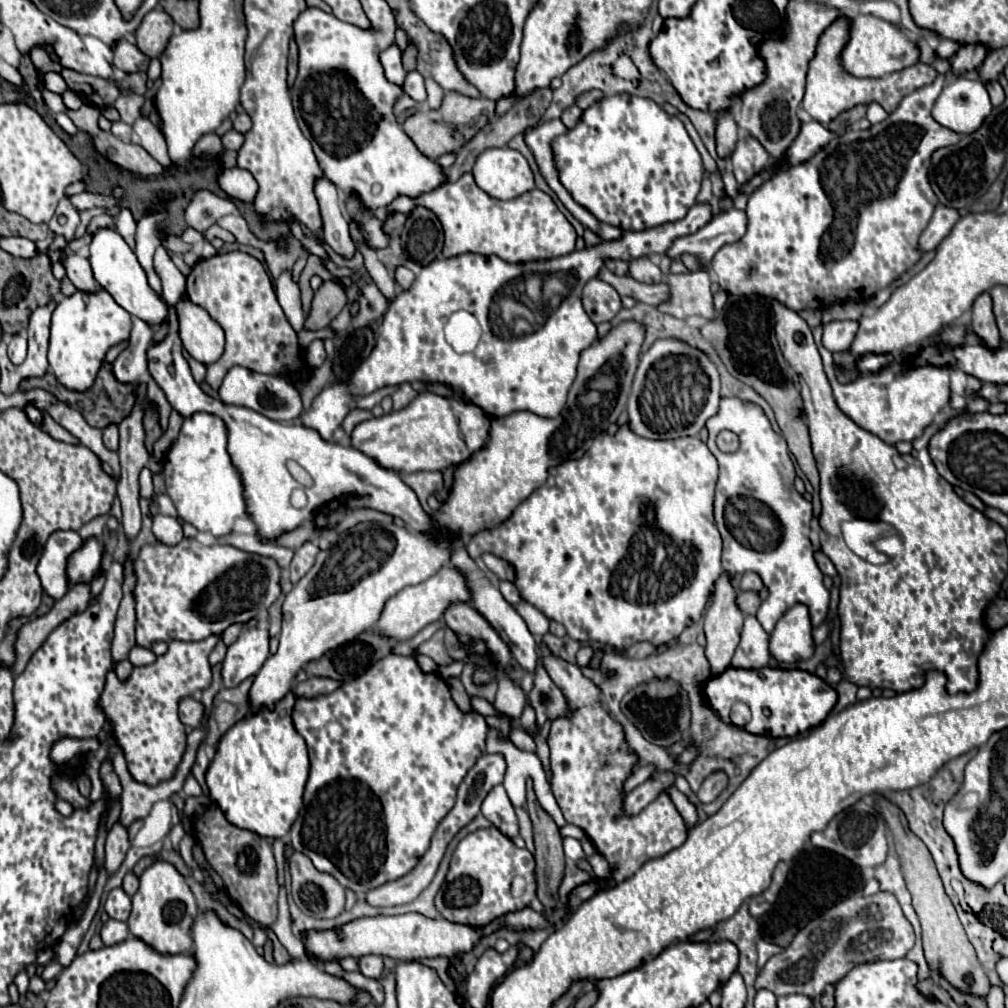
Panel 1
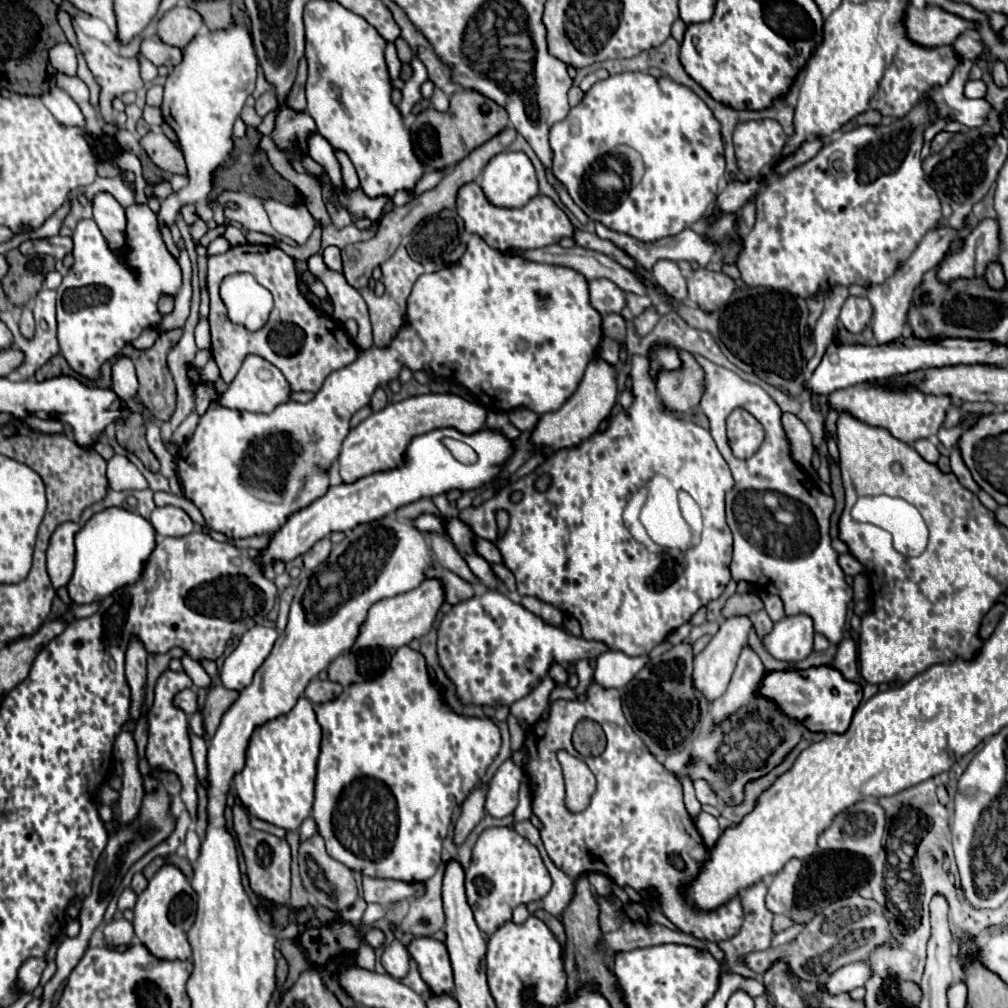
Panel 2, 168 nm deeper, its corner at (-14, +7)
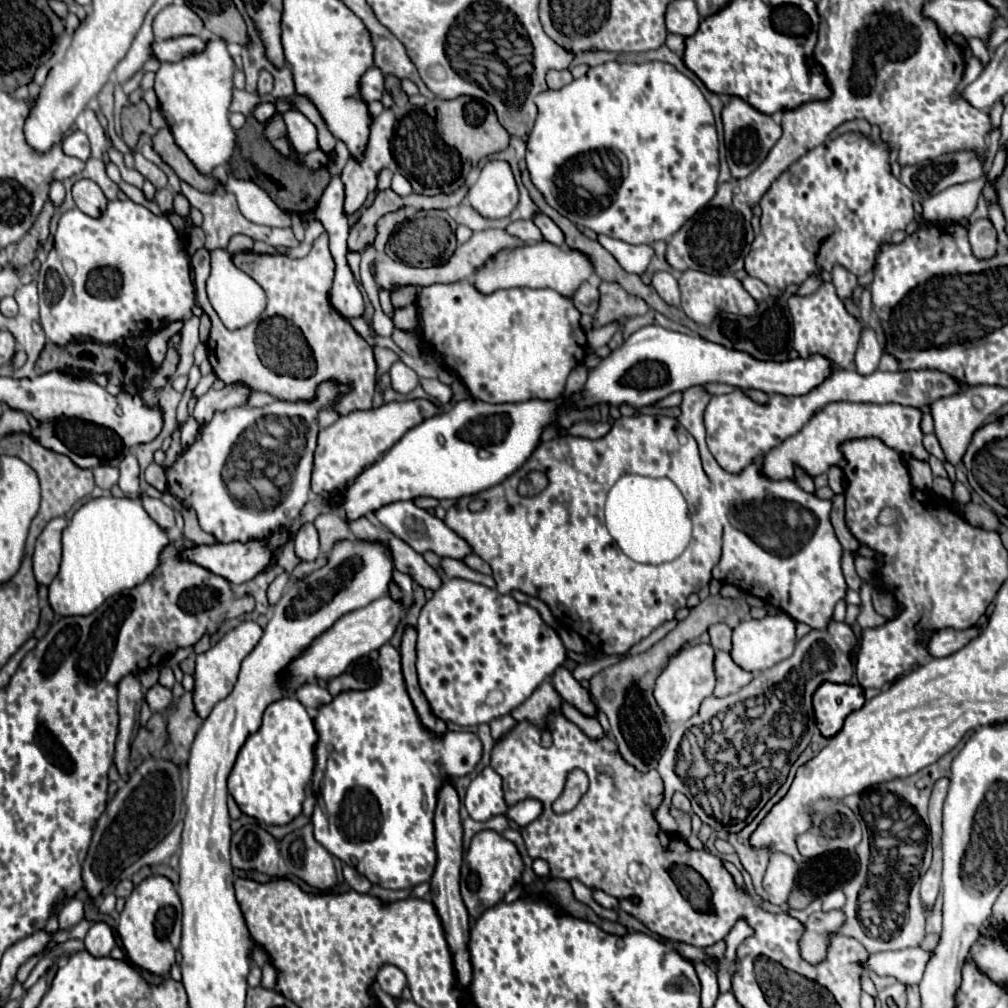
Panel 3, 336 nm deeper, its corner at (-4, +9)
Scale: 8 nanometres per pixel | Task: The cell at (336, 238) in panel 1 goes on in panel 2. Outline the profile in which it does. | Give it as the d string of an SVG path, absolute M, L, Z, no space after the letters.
M314 134L310 140L308 140L308 152L310 152L310 158L314 162L318 162L328 180L332 182L332 186L338 190L338 192L346 192L346 186L344 186L344 180L342 180L342 168L340 168L340 162L332 150L332 146L320 136L320 134Z

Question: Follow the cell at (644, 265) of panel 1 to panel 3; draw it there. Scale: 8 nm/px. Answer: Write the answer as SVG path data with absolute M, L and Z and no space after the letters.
M656 272L652 276L652 286L656 288L656 292L660 294L660 298L670 304L670 306L680 306L680 290L678 290L678 282L674 280L674 276L670 272Z

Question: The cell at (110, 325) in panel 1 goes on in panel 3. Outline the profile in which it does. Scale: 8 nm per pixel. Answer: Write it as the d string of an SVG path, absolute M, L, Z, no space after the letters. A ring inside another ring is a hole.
M108 200L106 210L98 218L72 208L60 216L54 234L54 248L38 272L42 328L48 340L66 346L70 338L76 336L90 336L96 342L116 342L124 336L150 336L170 322L186 322L194 316L192 308L196 304L190 270L192 264L184 238L176 232L166 214L156 216L132 200ZM62 260L74 262L72 276L64 272Z

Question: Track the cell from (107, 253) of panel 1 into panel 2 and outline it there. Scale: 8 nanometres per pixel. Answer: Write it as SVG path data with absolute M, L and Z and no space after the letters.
M98 194L92 200L94 208L94 220L104 234L106 242L110 244L110 250L118 256L120 262L126 262L128 256L128 242L126 242L126 214L124 208L110 196L110 194Z

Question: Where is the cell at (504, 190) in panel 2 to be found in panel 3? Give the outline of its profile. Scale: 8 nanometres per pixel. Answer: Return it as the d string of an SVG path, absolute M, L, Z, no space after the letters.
M500 160L488 162L482 168L476 184L470 188L468 200L484 218L500 220L510 216L518 204L518 188L510 166Z

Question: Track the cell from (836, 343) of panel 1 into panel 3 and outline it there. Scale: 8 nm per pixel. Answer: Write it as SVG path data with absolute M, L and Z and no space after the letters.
M842 266L832 268L832 278L834 278L832 282L834 282L836 292L838 292L840 298L848 298L852 294L852 290L856 288L856 276Z

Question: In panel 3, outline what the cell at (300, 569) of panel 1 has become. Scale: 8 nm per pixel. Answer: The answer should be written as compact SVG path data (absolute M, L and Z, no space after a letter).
M304 524L298 534L294 536L294 544L296 544L296 556L304 562L308 560L316 560L318 558L318 532L314 528L314 524Z

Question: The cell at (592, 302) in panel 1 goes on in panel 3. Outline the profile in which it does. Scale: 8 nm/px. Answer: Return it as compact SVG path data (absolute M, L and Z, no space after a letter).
M584 282L584 284L578 288L578 292L574 294L572 302L574 302L574 306L576 306L576 310L578 310L580 314L594 314L594 312L598 310L598 298L600 298L598 288L594 288L592 284Z

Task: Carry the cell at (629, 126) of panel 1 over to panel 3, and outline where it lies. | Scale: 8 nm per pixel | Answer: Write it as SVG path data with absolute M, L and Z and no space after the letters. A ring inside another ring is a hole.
M606 62L600 66L590 68L582 78L572 80L570 84L566 84L566 88L560 90L546 90L542 94L536 96L536 106L538 106L538 116L536 116L536 124L528 136L526 142L526 166L530 172L530 180L532 184L538 188L538 192L544 196L544 200L562 216L566 216L570 222L580 224L584 228L590 228L596 234L606 234L610 238L620 238L628 244L650 244L654 240L668 240L674 232L678 232L678 228L690 218L694 216L702 206L706 206L714 192L716 192L716 182L718 182L718 136L716 136L716 126L714 126L714 116L712 116L712 108L706 102L704 94L700 92L700 88L682 72L678 72L672 64L666 62L642 62L642 64L628 64L628 62ZM590 150L620 150L626 158L628 158L628 176L620 182L614 200L590 200L590 190L582 188L582 186L574 186L574 182L564 182L564 176L560 172L560 168L570 162L572 158L590 152Z

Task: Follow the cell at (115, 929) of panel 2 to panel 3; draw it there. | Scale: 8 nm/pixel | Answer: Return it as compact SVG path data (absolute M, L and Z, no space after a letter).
M96 922L90 930L88 930L88 934L86 934L86 938L84 938L84 946L86 946L86 950L92 954L92 956L108 956L110 954L110 950L114 948L114 944L116 944L116 940L114 940L114 932L112 932L112 928L106 924L106 922Z

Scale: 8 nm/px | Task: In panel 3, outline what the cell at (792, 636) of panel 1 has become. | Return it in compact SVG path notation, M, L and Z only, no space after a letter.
M776 614L776 616L766 616L762 620L742 620L734 630L732 630L732 660L744 668L746 672L762 672L772 668L774 664L786 660L792 656L796 644L796 634L794 634L794 620L788 614Z

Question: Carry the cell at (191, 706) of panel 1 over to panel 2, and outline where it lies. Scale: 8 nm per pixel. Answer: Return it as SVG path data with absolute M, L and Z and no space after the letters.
M182 690L180 694L176 694L174 704L182 708L188 716L192 716L198 712L198 694L194 690Z

